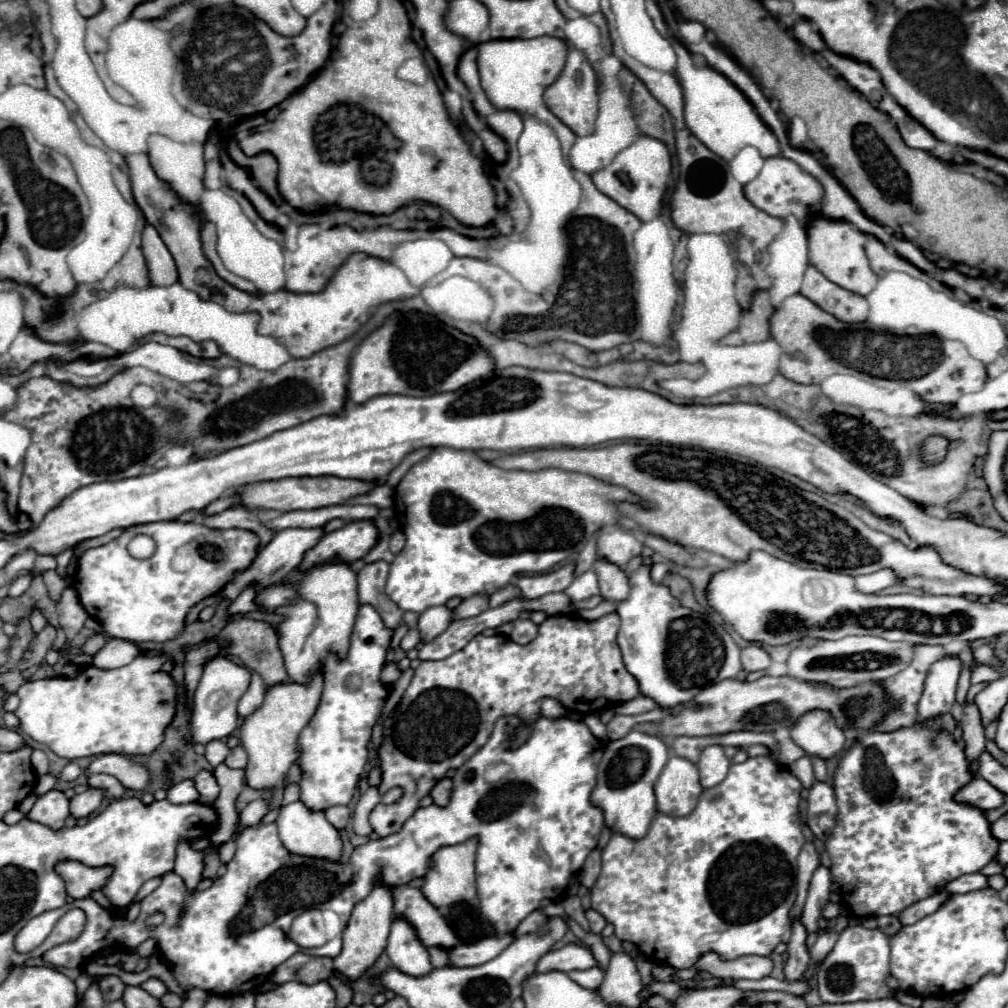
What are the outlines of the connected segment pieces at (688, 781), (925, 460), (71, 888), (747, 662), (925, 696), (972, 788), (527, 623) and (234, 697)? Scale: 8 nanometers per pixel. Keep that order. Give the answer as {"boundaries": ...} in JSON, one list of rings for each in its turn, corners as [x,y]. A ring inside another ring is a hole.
{"boundaries":[[[[672,756],[662,770],[654,792],[658,812],[666,812],[668,816],[688,816],[702,794],[698,768],[686,758]]],[[[938,434],[928,436],[928,438],[922,442],[920,452],[918,452],[918,454],[922,456],[922,464],[934,466],[934,464],[942,462],[942,460],[946,458],[946,454],[948,454],[948,446],[950,446],[950,440],[948,440],[948,438],[938,436]]],[[[62,860],[54,866],[54,870],[62,876],[62,880],[66,882],[66,890],[72,898],[82,898],[82,896],[90,896],[92,890],[100,890],[110,874],[112,868],[110,866],[102,866],[102,868],[88,868],[80,862],[74,860]]],[[[748,644],[746,648],[742,648],[742,668],[746,672],[766,670],[770,668],[770,664],[772,664],[770,654],[760,644]]],[[[946,654],[930,666],[924,682],[924,692],[918,702],[918,714],[922,720],[936,718],[938,712],[950,712],[956,696],[958,676],[962,662],[958,656]]],[[[974,778],[966,788],[958,790],[958,800],[974,804],[982,810],[992,810],[992,808],[1000,808],[1004,804],[1006,794],[1000,792],[998,788],[994,788],[988,780],[984,778]]],[[[518,618],[518,620],[514,620],[514,628],[510,632],[510,638],[518,644],[528,644],[528,642],[534,640],[536,632],[538,632],[538,626],[532,620]]],[[[222,654],[208,660],[208,664],[204,666],[200,684],[194,692],[194,714],[192,714],[192,724],[190,724],[190,736],[194,742],[208,744],[212,740],[228,738],[236,730],[238,726],[236,704],[240,696],[246,692],[248,684],[250,684],[250,670],[234,664]]]]}

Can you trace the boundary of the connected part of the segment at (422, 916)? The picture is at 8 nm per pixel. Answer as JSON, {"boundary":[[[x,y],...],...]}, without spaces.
{"boundary":[[[396,886],[394,888],[394,914],[406,916],[414,924],[420,940],[426,946],[454,948],[458,938],[454,930],[446,924],[436,906],[432,906],[418,888]]]}

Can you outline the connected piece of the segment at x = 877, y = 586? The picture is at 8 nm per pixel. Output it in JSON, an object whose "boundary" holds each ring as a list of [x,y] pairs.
{"boundary":[[[878,570],[874,574],[858,576],[856,578],[856,590],[858,592],[878,592],[884,588],[890,588],[898,582],[898,576],[894,576],[890,570]]]}

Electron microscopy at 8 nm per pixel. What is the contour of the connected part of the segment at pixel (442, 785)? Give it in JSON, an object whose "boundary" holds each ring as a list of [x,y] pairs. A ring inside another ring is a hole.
{"boundary":[[[442,778],[434,784],[434,788],[430,790],[430,796],[438,806],[446,806],[450,802],[450,792],[452,792],[452,780]]]}

